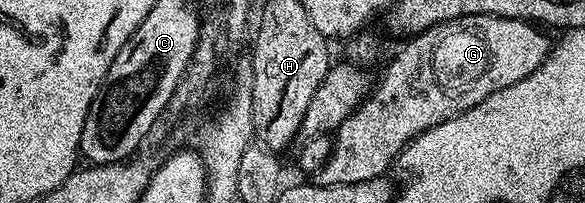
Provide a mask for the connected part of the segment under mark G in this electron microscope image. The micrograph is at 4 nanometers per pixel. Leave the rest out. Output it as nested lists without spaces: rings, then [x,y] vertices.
[[[464,16],[458,20],[451,22],[443,22],[431,26],[426,32],[406,39],[405,44],[393,56],[393,61],[385,68],[385,73],[381,76],[381,81],[376,81],[375,87],[370,91],[368,97],[363,103],[357,107],[354,112],[340,124],[335,133],[333,140],[333,152],[327,158],[324,166],[315,174],[316,183],[323,186],[335,186],[336,184],[354,184],[355,182],[367,182],[368,180],[376,180],[384,177],[385,172],[390,167],[394,167],[395,161],[401,155],[401,151],[407,147],[410,142],[419,134],[423,134],[429,128],[437,129],[443,122],[447,122],[451,118],[455,118],[459,114],[463,114],[467,110],[481,106],[485,99],[496,92],[504,92],[512,90],[515,82],[523,82],[523,78],[530,76],[535,70],[539,70],[541,63],[551,54],[551,40],[548,40],[541,32],[542,29],[536,23],[527,20],[512,20],[511,18],[503,18],[502,16]]]

